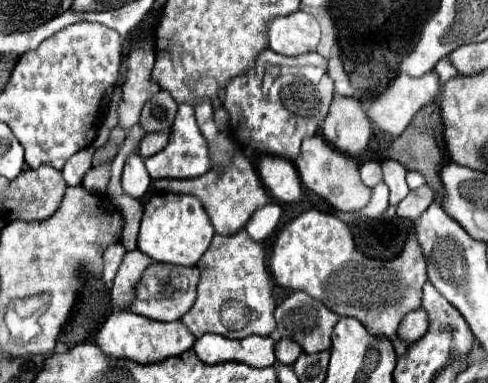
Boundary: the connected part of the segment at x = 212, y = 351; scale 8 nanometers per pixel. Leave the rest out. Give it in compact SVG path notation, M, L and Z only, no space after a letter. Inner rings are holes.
M203 335L195 341L193 351L205 363L241 361L251 367L271 367L275 363L273 345L275 345L275 339L259 337L259 335L251 335L245 339Z

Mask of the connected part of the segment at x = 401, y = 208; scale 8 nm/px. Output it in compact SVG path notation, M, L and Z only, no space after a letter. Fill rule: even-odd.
M421 187L417 191L411 191L399 205L397 205L397 217L415 221L429 205L433 203L433 191L429 187Z

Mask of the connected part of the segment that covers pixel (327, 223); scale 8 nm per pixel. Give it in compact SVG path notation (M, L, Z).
M310 209L285 224L277 233L269 257L269 269L279 285L309 293L337 315L359 319L369 335L395 339L397 355L403 355L407 343L397 341L395 333L401 319L409 311L421 307L421 289L427 281L423 249L415 235L411 235L395 259L382 261L366 257L354 244L350 228L337 215Z

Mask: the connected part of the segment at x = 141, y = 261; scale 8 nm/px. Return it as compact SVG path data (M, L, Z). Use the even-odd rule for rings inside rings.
M139 249L127 251L111 289L111 309L127 309L135 299L135 287L153 261Z

